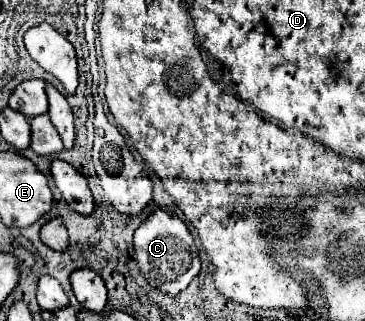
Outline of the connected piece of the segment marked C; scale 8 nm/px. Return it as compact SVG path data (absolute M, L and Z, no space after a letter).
M156 209L134 233L134 259L138 263L140 273L148 281L150 287L158 287L162 293L176 297L180 291L188 287L188 283L200 271L200 257L196 251L196 243L186 227L186 223L168 211Z

